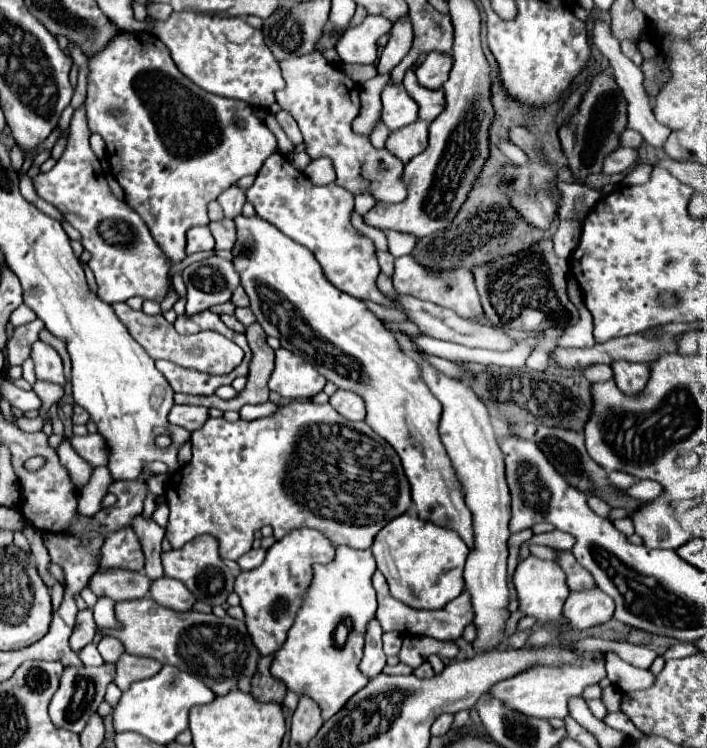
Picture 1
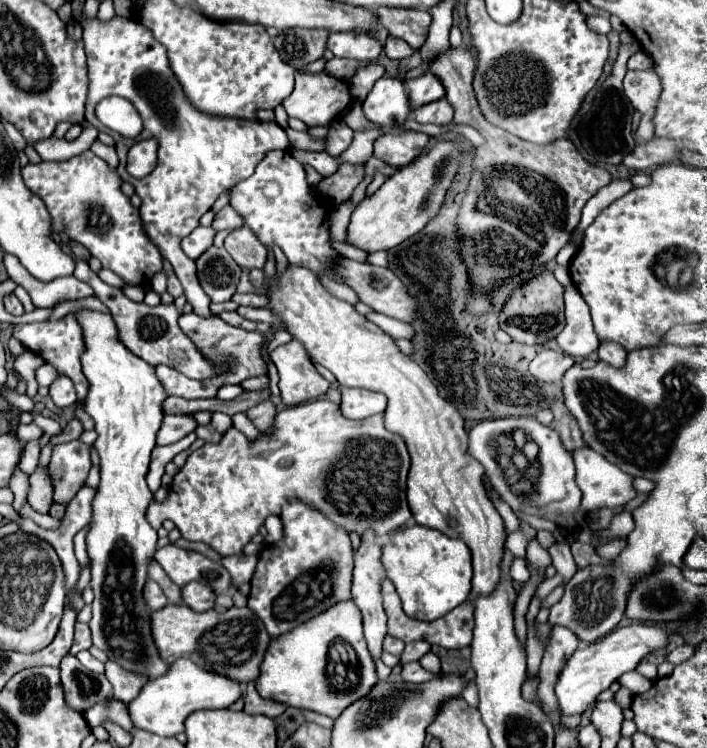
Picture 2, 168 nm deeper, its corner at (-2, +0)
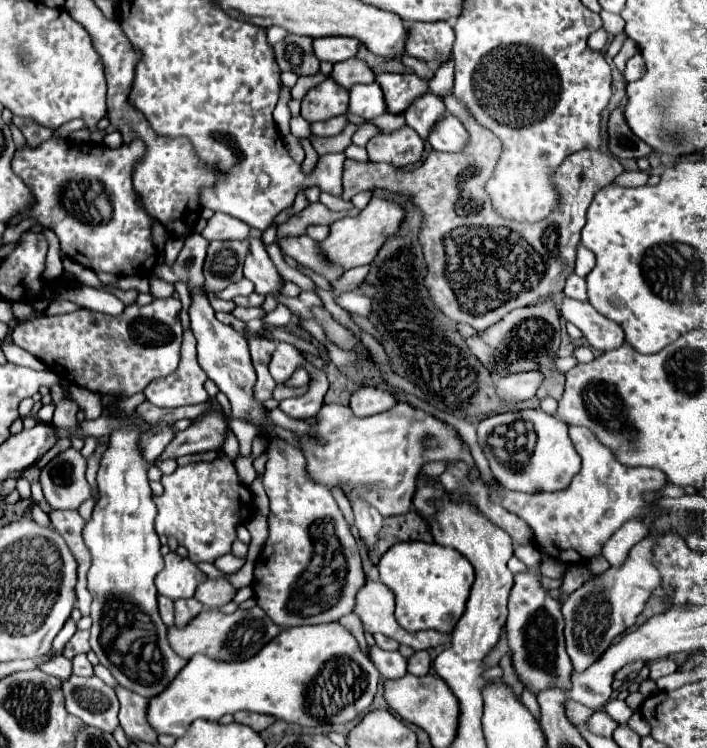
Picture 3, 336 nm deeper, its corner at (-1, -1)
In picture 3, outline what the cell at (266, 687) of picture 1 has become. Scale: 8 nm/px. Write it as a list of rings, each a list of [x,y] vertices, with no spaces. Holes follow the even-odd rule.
[[[238,711],[234,713],[234,719],[236,723],[242,723],[242,725],[248,725],[252,727],[254,731],[264,731],[266,727],[270,727],[276,719],[272,715],[262,715],[262,713],[248,713],[248,711]]]

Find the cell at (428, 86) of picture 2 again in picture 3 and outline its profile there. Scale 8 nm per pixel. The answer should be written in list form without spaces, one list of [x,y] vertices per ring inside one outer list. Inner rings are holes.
[[[428,91],[424,93],[422,97],[414,99],[410,103],[410,107],[404,111],[404,117],[406,117],[406,125],[412,127],[422,139],[428,137],[430,133],[430,127],[442,119],[446,107],[444,107],[444,101],[442,97],[438,97],[436,93]]]

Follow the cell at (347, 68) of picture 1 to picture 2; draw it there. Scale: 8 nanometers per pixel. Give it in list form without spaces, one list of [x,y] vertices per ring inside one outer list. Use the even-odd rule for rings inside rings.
[[[333,58],[325,64],[325,72],[329,72],[335,78],[341,80],[349,80],[349,76],[353,76],[355,68],[359,66],[357,60],[349,60],[349,58]]]

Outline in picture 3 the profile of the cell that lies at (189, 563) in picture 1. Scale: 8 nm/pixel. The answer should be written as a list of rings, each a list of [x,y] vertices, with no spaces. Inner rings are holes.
[[[168,553],[164,557],[164,569],[156,575],[156,587],[158,593],[170,599],[188,599],[194,595],[194,589],[204,579],[206,575],[190,559],[182,559],[176,553]]]

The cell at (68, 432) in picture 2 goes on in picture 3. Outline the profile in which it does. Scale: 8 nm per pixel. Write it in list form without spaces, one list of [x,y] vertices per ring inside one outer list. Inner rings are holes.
[[[69,438],[59,439],[58,442],[49,451],[46,451],[46,453],[44,453],[44,455],[38,459],[38,463],[36,463],[36,465],[42,469],[42,467],[44,467],[48,461],[51,461],[54,457],[56,457],[56,455],[58,455],[58,453],[65,451],[69,447],[71,447]]]

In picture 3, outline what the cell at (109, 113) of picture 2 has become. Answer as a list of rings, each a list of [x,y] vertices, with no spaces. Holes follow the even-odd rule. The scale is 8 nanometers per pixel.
[[[48,139],[36,149],[30,149],[26,145],[24,151],[16,151],[12,159],[14,173],[30,187],[30,191],[36,197],[36,205],[32,207],[30,215],[42,225],[56,233],[60,239],[62,251],[80,265],[94,269],[94,271],[106,271],[114,273],[118,277],[124,275],[140,275],[148,277],[152,269],[156,267],[156,249],[150,239],[150,225],[152,217],[136,205],[136,191],[132,187],[132,167],[134,161],[140,159],[144,153],[144,143],[140,139],[134,139],[130,145],[122,145],[118,149],[106,149],[106,147],[74,147],[64,139]]]

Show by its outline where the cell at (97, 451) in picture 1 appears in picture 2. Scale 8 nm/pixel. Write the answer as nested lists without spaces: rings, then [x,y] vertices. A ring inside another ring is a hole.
[[[81,440],[57,444],[49,462],[49,476],[53,482],[53,500],[69,504],[75,494],[85,486],[87,472],[91,468],[89,446]]]

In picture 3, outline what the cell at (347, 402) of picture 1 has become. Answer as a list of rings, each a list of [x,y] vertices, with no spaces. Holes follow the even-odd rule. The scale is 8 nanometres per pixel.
[[[360,387],[350,397],[350,409],[358,417],[382,413],[394,405],[396,405],[396,401],[390,393],[386,393],[382,389],[374,389],[374,387]]]

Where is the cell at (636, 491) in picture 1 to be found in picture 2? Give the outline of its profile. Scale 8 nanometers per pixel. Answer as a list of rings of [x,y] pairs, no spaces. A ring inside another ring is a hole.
[[[583,446],[573,452],[573,458],[575,458],[575,466],[577,466],[577,486],[583,492],[581,506],[579,506],[581,514],[589,514],[597,508],[619,508],[635,498],[633,476],[619,470],[619,466],[615,466],[613,462],[603,458],[599,452],[591,450],[589,446]]]

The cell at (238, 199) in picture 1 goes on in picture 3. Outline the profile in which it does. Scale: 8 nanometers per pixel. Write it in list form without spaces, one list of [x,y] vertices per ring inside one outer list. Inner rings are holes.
[[[214,213],[208,219],[208,225],[202,231],[202,235],[208,241],[214,241],[214,239],[244,239],[248,235],[248,231],[250,231],[250,227],[246,223],[242,223],[240,219],[230,217],[226,213]]]

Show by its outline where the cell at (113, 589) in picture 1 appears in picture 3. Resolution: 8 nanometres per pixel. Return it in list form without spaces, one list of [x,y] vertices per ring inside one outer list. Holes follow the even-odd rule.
[[[158,595],[158,609],[160,609],[160,617],[162,621],[170,627],[174,625],[174,605],[172,605],[172,599],[164,597],[164,595]]]

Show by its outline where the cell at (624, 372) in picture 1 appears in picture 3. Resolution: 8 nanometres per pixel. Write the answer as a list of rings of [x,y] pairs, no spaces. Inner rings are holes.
[[[564,295],[560,305],[560,315],[562,319],[580,327],[588,343],[598,351],[612,351],[624,343],[622,329],[616,323],[602,319],[602,315],[598,315],[598,311],[590,307],[590,303],[582,303],[578,299]]]

